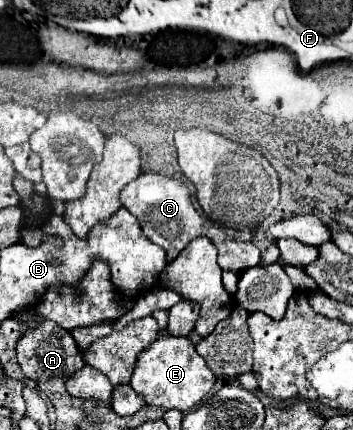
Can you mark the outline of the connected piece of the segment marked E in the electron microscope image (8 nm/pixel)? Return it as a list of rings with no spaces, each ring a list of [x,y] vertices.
[[[170,334],[160,336],[150,348],[146,348],[134,368],[130,386],[144,398],[148,406],[154,408],[178,408],[192,410],[214,386],[216,376],[208,368],[206,360],[194,350],[194,344],[188,338],[176,338]]]

